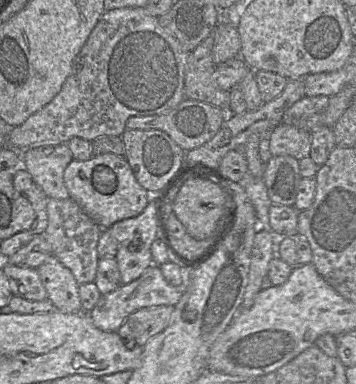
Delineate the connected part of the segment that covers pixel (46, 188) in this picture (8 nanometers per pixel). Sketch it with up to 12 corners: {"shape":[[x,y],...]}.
{"shape":[[67,144],[31,146],[21,166],[48,198],[67,199]]}

